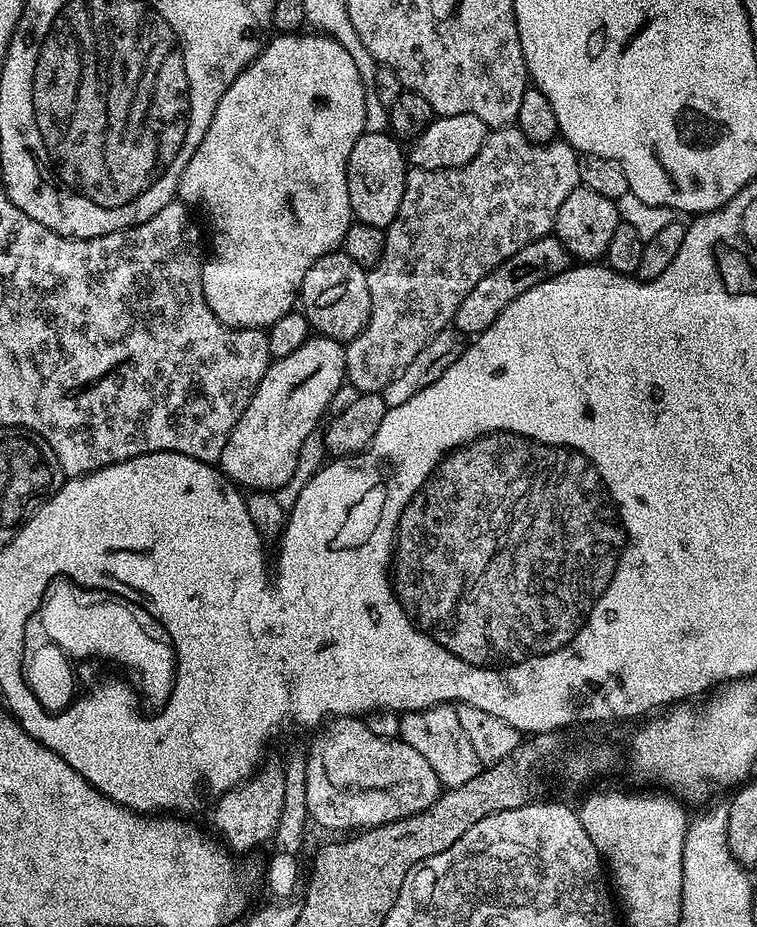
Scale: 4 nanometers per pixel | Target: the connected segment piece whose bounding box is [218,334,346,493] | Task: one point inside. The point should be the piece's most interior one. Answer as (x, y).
(261, 452)

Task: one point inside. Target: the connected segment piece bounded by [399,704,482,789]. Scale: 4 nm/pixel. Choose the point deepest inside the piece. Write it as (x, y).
(435, 732)

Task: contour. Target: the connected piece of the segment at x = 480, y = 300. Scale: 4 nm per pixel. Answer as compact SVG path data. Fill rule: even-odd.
M554 234L538 238L530 246L522 246L518 254L510 254L506 262L494 266L494 270L484 275L478 286L474 286L474 290L470 290L470 294L462 298L462 306L458 306L456 311L454 327L469 337L479 336L496 321L502 310L506 310L506 306L510 306L510 302L514 302L514 298L518 298L518 294L526 294L530 286L538 286L538 282L546 277L556 276L569 267L570 257L566 246L562 246L562 242Z

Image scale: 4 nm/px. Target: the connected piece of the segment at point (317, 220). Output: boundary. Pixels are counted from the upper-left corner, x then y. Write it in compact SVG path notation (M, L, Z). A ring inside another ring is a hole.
M305 34L273 35L271 39L265 43L264 51L257 56L256 61L254 61L250 67L244 69L242 74L238 74L238 78L234 78L234 82L228 87L226 94L222 94L222 98L214 110L214 118L210 118L210 126L206 130L206 134L202 138L202 142L198 146L198 150L194 150L194 154L190 158L190 162L186 162L186 170L182 170L180 181L176 187L176 196L179 197L183 203L191 206L193 209L204 208L205 214L208 215L208 224L212 227L212 248L210 244L210 255L204 261L204 269L202 270L202 290L204 291L204 297L210 306L210 310L214 310L214 314L228 328L258 328L261 330L267 330L271 324L278 322L278 318L282 318L282 314L293 311L294 305L297 303L300 295L302 278L306 278L306 270L310 270L310 266L314 266L314 262L318 262L318 258L322 258L326 253L337 251L337 249L343 245L346 230L352 223L354 223L352 207L350 206L350 194L348 193L346 166L348 165L348 159L350 158L350 150L354 150L354 142L358 142L358 138L365 131L366 98L364 97L362 74L358 74L358 66L354 66L354 61L350 59L350 54L346 54L346 50L342 50L342 46L337 40L331 40L328 36L323 34L311 34L312 36L304 35Z

